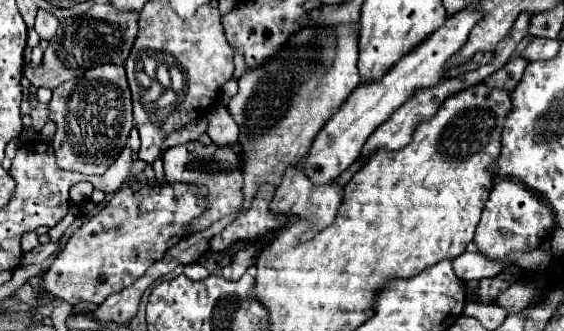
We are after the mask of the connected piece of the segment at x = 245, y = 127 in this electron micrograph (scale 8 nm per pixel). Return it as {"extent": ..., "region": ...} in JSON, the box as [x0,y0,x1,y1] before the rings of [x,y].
{"extent":[229,24,361,212],"region":[[[339,24],[333,34],[325,28],[303,28],[299,34],[291,36],[287,46],[267,64],[247,70],[245,76],[239,80],[239,92],[229,100],[229,112],[233,120],[239,124],[239,144],[243,148],[243,208],[245,212],[251,206],[259,186],[271,184],[279,186],[285,170],[289,166],[297,166],[303,162],[307,150],[313,144],[313,138],[323,128],[327,118],[347,100],[347,96],[357,88],[361,82],[357,70],[357,34],[351,32],[349,24]]]}

